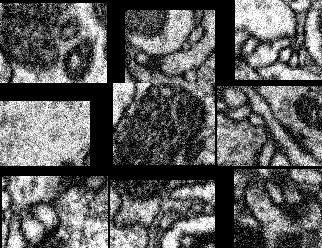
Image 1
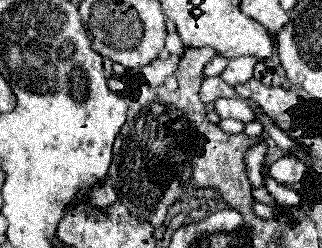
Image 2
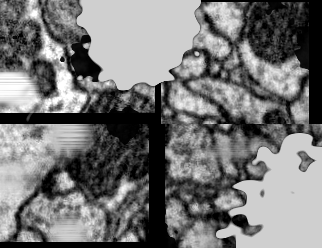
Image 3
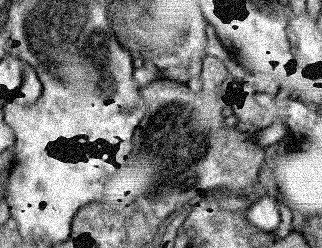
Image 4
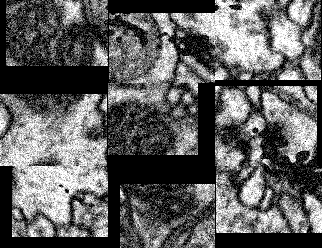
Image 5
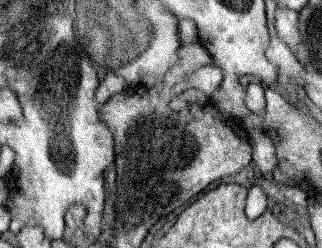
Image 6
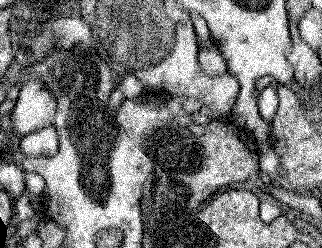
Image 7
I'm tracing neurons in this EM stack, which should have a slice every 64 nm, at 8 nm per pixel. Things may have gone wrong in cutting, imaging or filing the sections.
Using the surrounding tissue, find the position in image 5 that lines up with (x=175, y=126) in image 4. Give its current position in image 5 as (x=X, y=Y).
(x=133, y=121)

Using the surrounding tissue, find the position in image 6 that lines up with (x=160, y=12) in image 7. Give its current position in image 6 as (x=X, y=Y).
(x=130, y=13)

